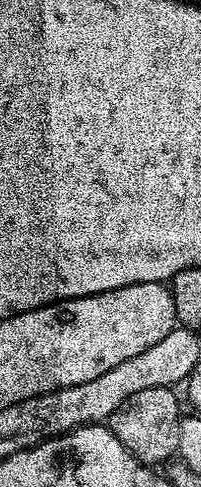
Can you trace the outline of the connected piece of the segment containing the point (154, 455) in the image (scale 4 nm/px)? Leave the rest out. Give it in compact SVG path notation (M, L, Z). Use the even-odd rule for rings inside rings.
M173 388L139 390L139 394L131 394L127 402L123 402L123 406L119 406L119 410L115 410L115 414L107 421L107 427L115 434L115 438L119 438L125 449L143 465L164 465L178 455L183 411L175 393Z

